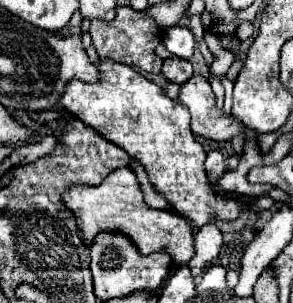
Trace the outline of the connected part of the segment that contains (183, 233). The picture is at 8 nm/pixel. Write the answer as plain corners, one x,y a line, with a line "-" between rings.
125,166
113,170
99,186
83,186
83,184
71,186
71,190
65,192
63,200
65,206
75,214
81,230
81,238
87,244
91,244
97,232
101,230
113,230
113,232
119,230
125,236
129,236
143,254
151,254
165,248
177,266
187,264
195,254
193,226
185,218
177,216
175,212
149,208
143,200
135,174

